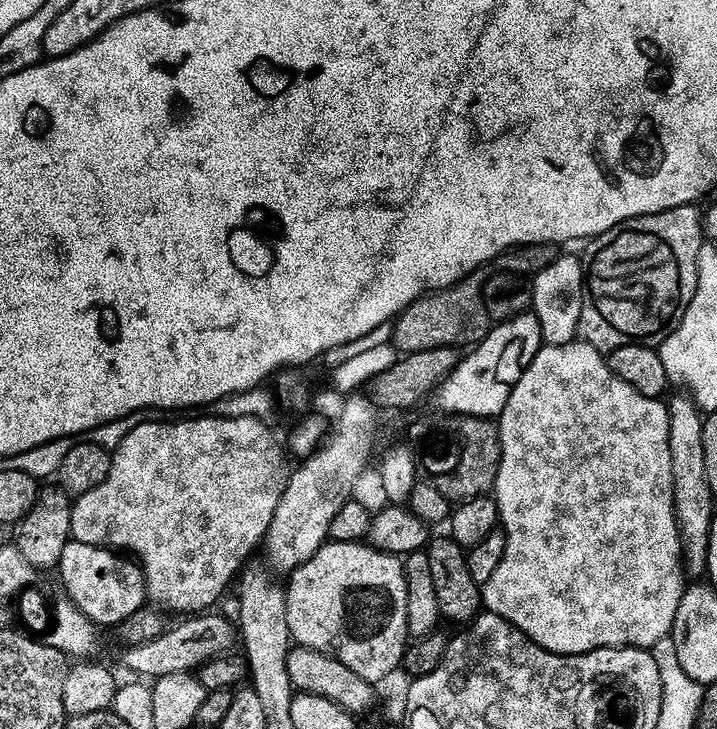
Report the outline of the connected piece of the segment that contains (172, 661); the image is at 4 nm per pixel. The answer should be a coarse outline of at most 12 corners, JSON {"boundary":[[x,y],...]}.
{"boundary":[[192,614],[125,647],[140,678],[192,672],[233,651],[224,616]]}

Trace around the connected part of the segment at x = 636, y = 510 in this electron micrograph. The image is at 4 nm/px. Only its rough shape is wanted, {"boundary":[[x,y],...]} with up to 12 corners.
{"boundary":[[583,338],[498,417],[482,604],[573,656],[686,587],[670,418]]}

